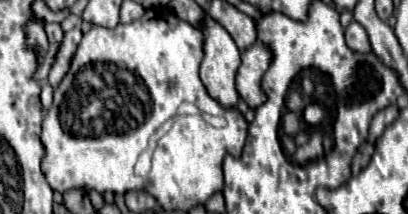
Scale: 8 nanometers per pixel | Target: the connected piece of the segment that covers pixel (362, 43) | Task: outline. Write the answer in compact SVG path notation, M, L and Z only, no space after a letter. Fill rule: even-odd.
M356 20L350 22L350 26L344 30L344 34L346 34L346 44L350 46L350 50L360 52L360 54L372 52L370 42L368 42L368 36L366 36L366 30Z

